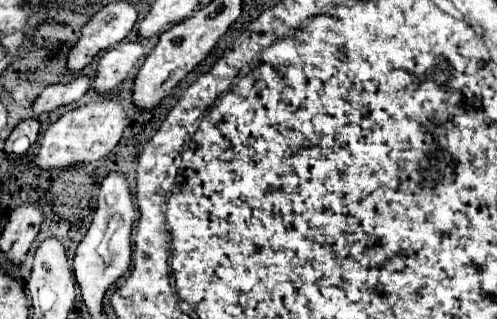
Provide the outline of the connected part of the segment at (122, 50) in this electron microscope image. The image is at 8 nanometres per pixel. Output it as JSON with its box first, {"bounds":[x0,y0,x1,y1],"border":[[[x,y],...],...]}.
{"bounds":[92,39,144,93],"border":[[[140,39],[120,43],[114,49],[104,51],[98,61],[98,71],[92,81],[92,87],[96,87],[100,93],[116,89],[126,77],[130,77],[130,71],[142,61],[142,57],[144,47]]]}

